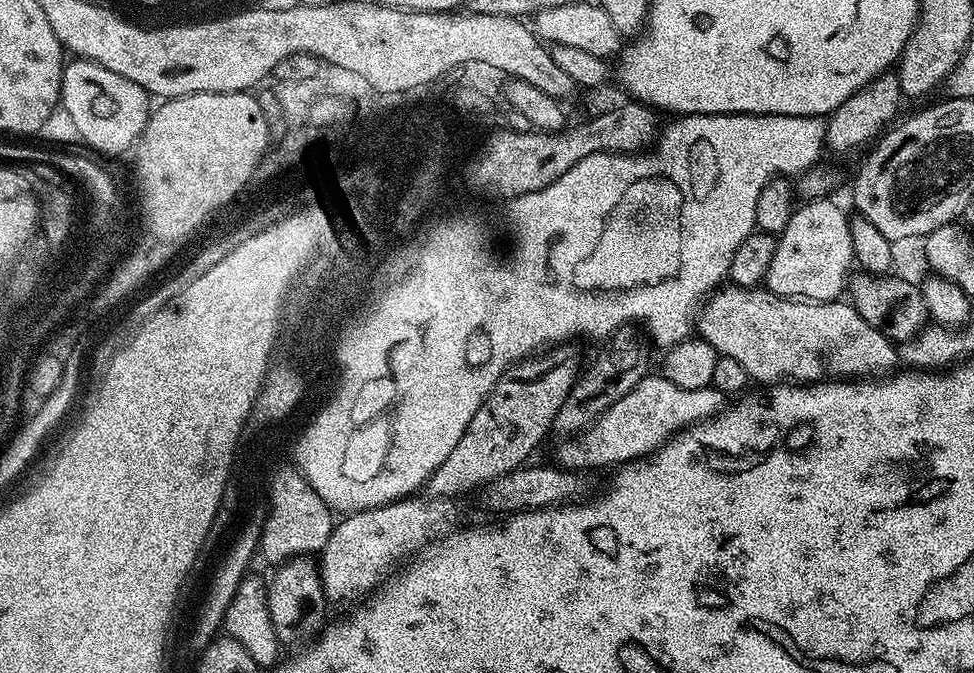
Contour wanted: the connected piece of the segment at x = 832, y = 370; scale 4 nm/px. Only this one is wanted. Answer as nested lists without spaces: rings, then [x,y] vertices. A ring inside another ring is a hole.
[[[721,286],[704,301],[698,312],[698,336],[699,339],[710,342],[710,346],[714,346],[717,354],[726,358],[734,358],[734,362],[738,362],[738,366],[742,366],[742,370],[746,370],[746,374],[753,381],[761,380],[759,383],[764,386],[771,386],[781,382],[795,381],[797,384],[815,384],[825,380],[839,380],[841,382],[851,381],[853,378],[880,378],[885,374],[891,373],[895,364],[898,364],[898,348],[895,343],[884,336],[883,333],[875,329],[874,326],[866,322],[862,318],[858,310],[851,302],[845,302],[843,299],[827,300],[825,304],[819,304],[816,300],[787,300],[781,296],[775,296],[769,292],[767,287],[759,288],[738,288],[735,286]]]

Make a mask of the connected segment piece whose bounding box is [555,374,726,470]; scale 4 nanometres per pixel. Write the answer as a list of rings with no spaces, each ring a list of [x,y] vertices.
[[[649,374],[625,394],[618,398],[610,410],[606,410],[589,428],[577,432],[571,438],[559,441],[555,463],[569,470],[589,470],[588,468],[608,468],[611,464],[623,466],[629,460],[638,460],[657,452],[671,436],[684,431],[692,424],[711,420],[717,412],[724,411],[726,398],[711,386],[702,390],[682,390],[674,386],[663,374]]]

